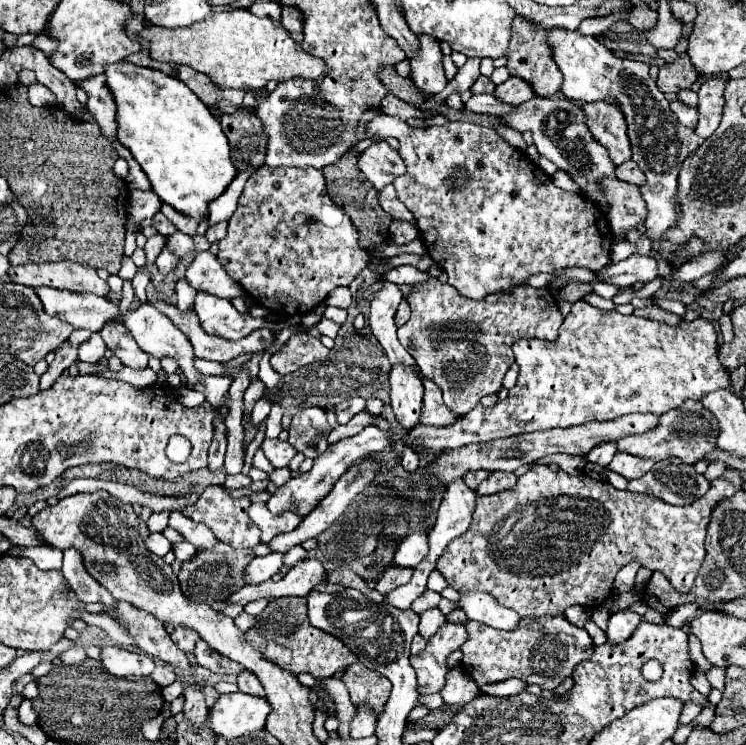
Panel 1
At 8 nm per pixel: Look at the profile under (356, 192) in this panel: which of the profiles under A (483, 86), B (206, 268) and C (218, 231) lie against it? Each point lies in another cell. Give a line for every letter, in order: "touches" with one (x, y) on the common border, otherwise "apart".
A: apart
B: apart
C: apart

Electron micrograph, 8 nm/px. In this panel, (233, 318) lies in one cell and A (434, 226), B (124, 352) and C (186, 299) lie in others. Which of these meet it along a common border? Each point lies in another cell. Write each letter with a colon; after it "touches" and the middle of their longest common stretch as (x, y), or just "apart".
A: apart
B: apart
C: touches (193, 301)

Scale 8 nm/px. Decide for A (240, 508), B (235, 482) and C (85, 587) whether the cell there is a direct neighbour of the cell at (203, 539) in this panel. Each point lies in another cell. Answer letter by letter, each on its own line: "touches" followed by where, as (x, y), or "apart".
A: touches (200, 523)
B: apart
C: apart

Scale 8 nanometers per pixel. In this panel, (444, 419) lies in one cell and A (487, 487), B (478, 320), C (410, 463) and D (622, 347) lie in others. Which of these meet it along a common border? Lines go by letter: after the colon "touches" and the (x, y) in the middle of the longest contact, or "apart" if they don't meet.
A: apart
B: touches (442, 396)
C: apart
D: touches (441, 426)

